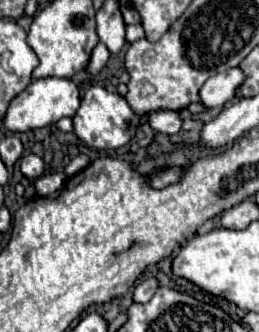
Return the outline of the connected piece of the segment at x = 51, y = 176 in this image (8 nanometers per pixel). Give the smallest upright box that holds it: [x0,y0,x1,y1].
[35,171,67,195]

